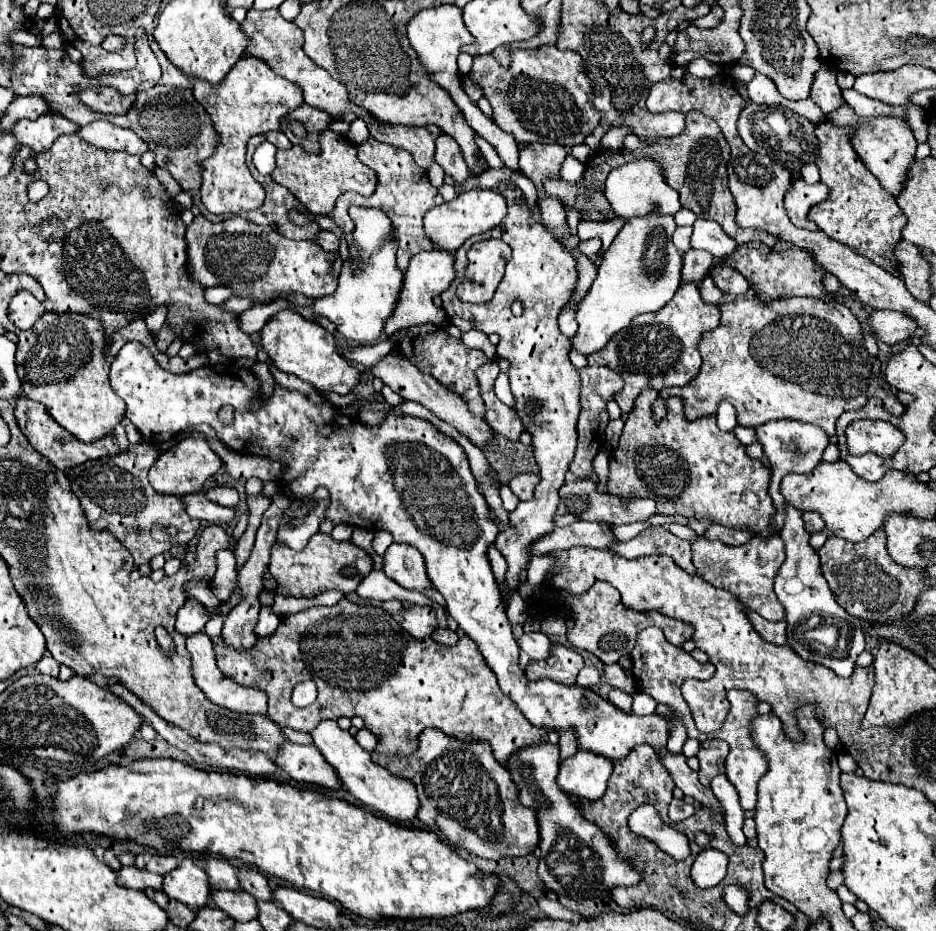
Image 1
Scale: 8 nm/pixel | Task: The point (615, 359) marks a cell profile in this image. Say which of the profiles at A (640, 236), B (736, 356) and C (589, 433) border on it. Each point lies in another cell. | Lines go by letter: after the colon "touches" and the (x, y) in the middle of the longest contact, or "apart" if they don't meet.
A: touches (632, 319)
B: touches (699, 354)
C: touches (613, 371)

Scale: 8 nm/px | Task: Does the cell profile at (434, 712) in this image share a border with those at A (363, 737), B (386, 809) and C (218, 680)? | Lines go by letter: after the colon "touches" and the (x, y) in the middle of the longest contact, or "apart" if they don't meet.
A: touches (375, 735)
B: touches (322, 721)
C: touches (236, 681)

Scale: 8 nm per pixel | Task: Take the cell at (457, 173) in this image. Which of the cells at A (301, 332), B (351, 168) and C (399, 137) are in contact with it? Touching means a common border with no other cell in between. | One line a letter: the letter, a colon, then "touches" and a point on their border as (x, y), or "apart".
A: apart
B: apart
C: touches (434, 146)

